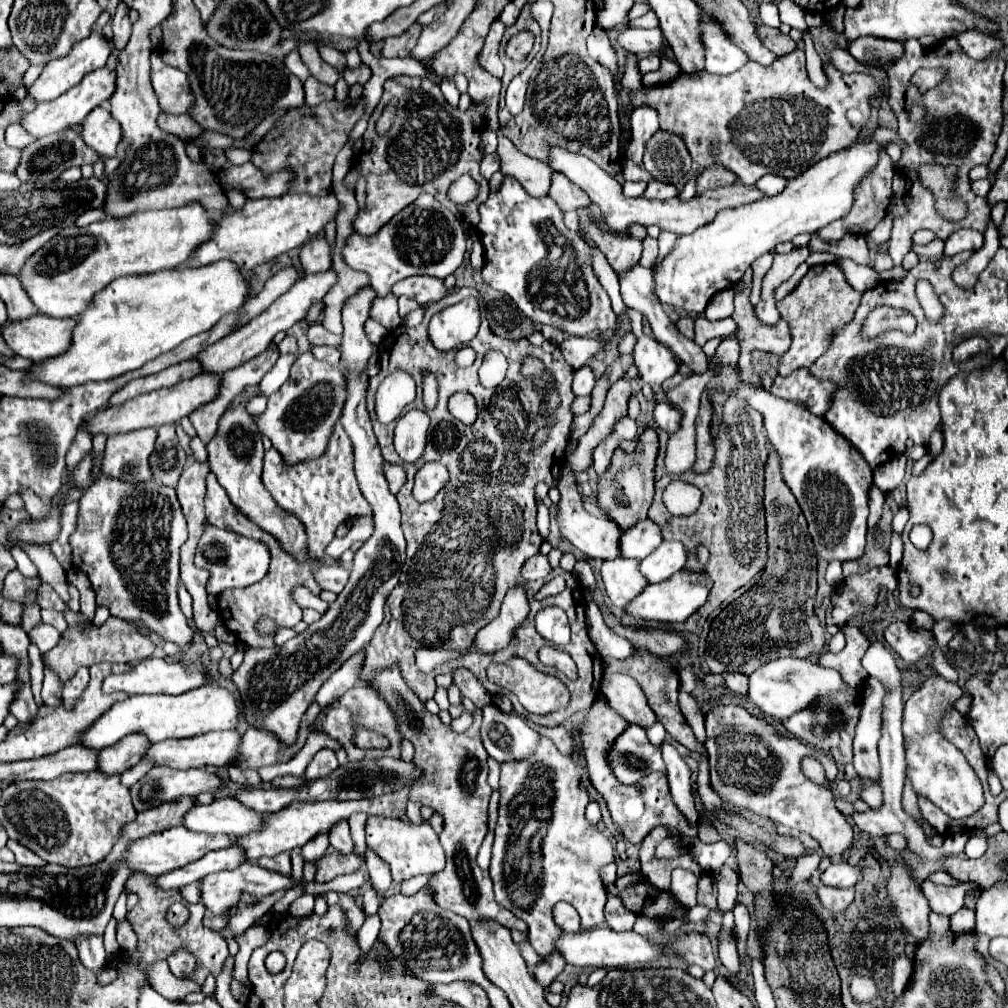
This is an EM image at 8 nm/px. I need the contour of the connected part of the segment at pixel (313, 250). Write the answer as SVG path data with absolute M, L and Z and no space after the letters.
M324 238L306 242L300 250L300 264L302 272L326 272L328 268L332 268L330 244Z

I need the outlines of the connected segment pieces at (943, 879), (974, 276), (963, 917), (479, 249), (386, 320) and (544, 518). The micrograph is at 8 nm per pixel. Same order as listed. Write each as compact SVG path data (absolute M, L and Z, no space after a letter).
M936 871L928 876L928 879L936 884L956 886L961 884L959 880L951 879L951 876L944 871Z
M990 222L988 224L988 230L986 230L986 234L984 234L984 246L978 250L978 252L974 252L974 256L968 260L968 262L964 262L962 266L958 266L956 270L954 270L954 282L958 284L958 286L962 286L962 288L972 288L974 284L976 284L976 280L978 280L978 274L988 266L988 262L990 262L990 258L996 254L996 250L998 250L998 246L1000 246L1000 240L998 240L998 228L994 228L994 224Z
M968 908L958 910L952 920L950 920L950 928L954 934L966 934L966 932L974 932L974 912Z
M474 242L474 246L472 246L470 264L474 270L482 270L482 266L484 266L484 246L480 242Z
M386 294L384 298L374 298L372 302L372 308L370 308L370 318L378 320L382 326L394 330L396 326L402 324L402 318L398 316L398 302L396 302L396 296Z
M538 502L538 532L542 534L542 538L548 536L548 526L550 526L550 512L548 512L548 506L544 502Z

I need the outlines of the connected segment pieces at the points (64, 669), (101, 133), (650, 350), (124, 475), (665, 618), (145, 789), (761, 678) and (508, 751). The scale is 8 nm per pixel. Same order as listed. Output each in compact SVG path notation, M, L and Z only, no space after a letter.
M110 616L106 620L106 624L102 624L100 628L88 626L86 630L72 630L72 628L66 630L62 634L58 646L42 656L42 662L44 662L44 666L58 672L60 682L66 682L82 666L88 668L88 666L98 664L98 662L124 662L124 664L130 664L130 662L140 662L140 660L148 658L152 652L154 652L154 644L148 640L148 636L142 636L126 620Z
M94 108L82 122L82 140L102 158L116 156L120 136L120 124L104 108Z
M646 334L638 336L638 344L634 348L634 364L646 384L662 384L678 372L678 362L672 350Z
M154 428L134 430L122 436L110 436L106 442L102 474L130 484L152 480L148 458L154 450L154 440Z
M676 572L676 576L660 582L660 584L648 584L624 612L636 620L654 620L664 624L684 622L688 616L692 616L708 598L708 592L712 588L712 582L706 574L694 574L694 572Z
M154 766L140 782L130 788L136 812L154 808L178 796L196 796L200 792L218 792L224 782L206 770L174 770L168 766Z
M780 658L772 660L768 664L762 664L748 676L748 698L768 716L774 716L778 720L790 718L794 712L804 710L810 706L816 698L832 700L838 690L844 690L844 682L840 674L832 668L822 668L812 660L800 660L800 658Z
M498 706L484 708L482 742L486 752L498 762L524 760L538 748L540 734L516 714L504 714Z

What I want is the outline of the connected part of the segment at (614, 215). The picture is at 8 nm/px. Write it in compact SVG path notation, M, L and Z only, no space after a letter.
M552 148L552 152L550 152L550 168L554 168L556 172L568 176L574 184L578 184L590 196L590 200L594 204L598 204L604 222L612 230L628 230L628 226L632 226L632 224L642 224L642 226L658 224L662 230L670 230L674 234L692 234L696 228L712 222L714 216L720 210L738 208L738 206L756 202L756 200L760 200L764 196L756 186L748 188L744 184L732 184L728 188L714 188L714 190L708 190L704 194L698 194L688 202L682 200L680 196L674 196L674 198L664 200L664 202L644 200L644 198L626 198L622 194L622 186L620 186L620 182L616 178L606 174L602 168L598 168L586 156L566 152L564 148Z

